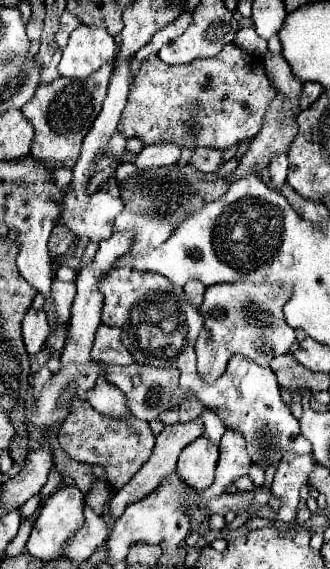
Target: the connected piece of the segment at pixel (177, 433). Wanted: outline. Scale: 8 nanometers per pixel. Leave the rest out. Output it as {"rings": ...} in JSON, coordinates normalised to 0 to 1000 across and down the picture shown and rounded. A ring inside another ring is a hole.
{"rings":[[[594,733],[594,736],[582,736],[582,740],[564,740],[564,743],[503,747],[503,750],[491,754],[491,761],[473,768],[473,782],[467,782],[467,789],[461,789],[455,807],[448,807],[448,810],[418,824],[418,831],[412,831],[370,859],[358,859],[352,870],[333,877],[333,884],[327,884],[327,902],[333,902],[333,909],[339,909],[339,912],[358,912],[358,909],[376,902],[382,888],[412,884],[412,880],[448,873],[461,863],[473,863],[473,856],[503,842],[503,835],[521,835],[521,831],[533,828],[533,810],[539,810],[545,793],[552,793],[570,779],[582,779],[588,772],[600,772],[612,761],[618,761],[618,747],[612,747],[612,736],[606,736],[606,733]]]}

